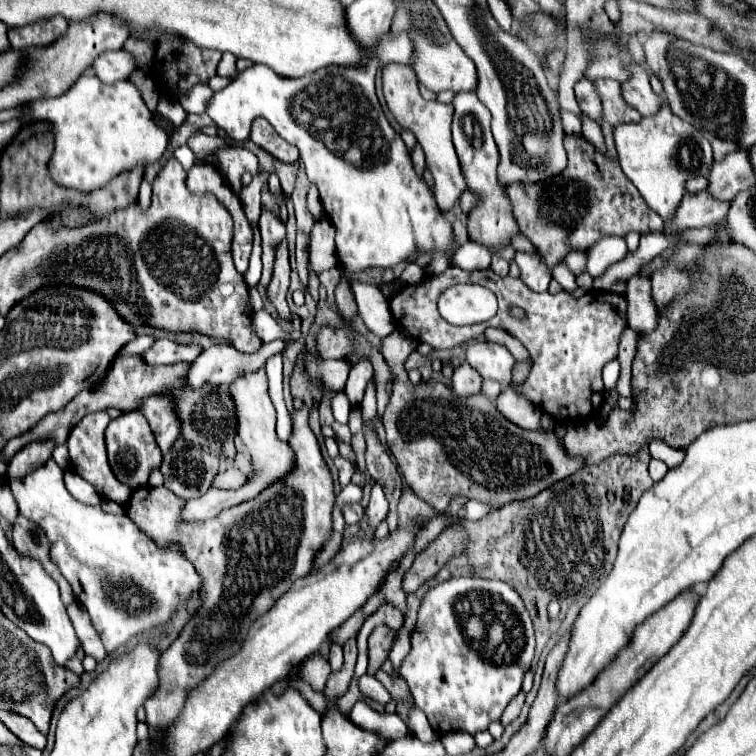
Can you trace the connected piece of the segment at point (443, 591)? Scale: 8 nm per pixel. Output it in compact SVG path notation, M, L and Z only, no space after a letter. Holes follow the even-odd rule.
M451 578L431 588L421 602L419 618L411 634L411 652L395 672L409 684L415 706L425 712L435 732L445 734L465 730L475 734L487 730L491 722L499 720L511 698L519 694L523 676L531 668L533 650L535 634L531 616L511 584L483 578ZM495 634L503 634L497 652Z

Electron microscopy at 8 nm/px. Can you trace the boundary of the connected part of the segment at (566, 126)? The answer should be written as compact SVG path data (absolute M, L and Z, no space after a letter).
M560 109L563 129L567 134L579 136L581 135L581 121L571 112Z

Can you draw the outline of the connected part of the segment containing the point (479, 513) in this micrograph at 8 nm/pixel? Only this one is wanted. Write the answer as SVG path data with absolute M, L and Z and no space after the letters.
M471 500L465 506L465 518L469 518L469 520L481 520L481 518L485 518L489 514L489 510L491 510L489 504L481 504L477 500Z

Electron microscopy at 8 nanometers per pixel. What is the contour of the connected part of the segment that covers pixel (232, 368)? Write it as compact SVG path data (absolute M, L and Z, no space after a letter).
M280 339L263 343L259 354L239 354L233 346L213 344L201 352L195 362L191 362L185 374L185 382L193 390L203 388L205 384L229 386L235 376L264 367L269 357L281 353L283 349L284 343Z

